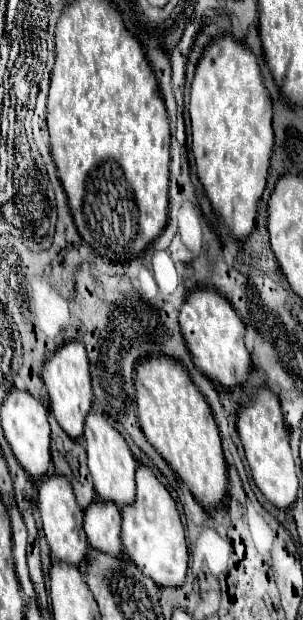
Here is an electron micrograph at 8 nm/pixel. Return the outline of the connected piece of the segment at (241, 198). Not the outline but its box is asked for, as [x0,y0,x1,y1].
[189,36,273,240]

